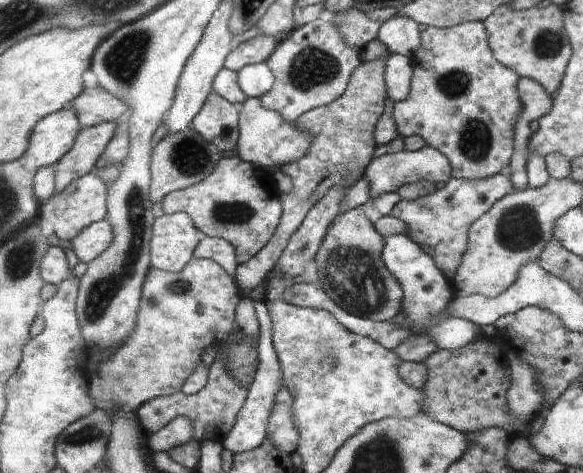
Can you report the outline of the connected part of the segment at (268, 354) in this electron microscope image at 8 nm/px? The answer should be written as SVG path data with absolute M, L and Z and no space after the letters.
M265 300L253 302L255 302L258 320L261 324L261 332L258 338L259 347L256 348L258 368L256 369L252 384L249 386L248 399L244 404L244 408L241 410L231 434L222 443L222 447L225 450L229 450L233 455L256 450L266 440L266 429L274 399L278 389L283 385L278 357L273 349L272 337L270 336L271 320L267 302Z

